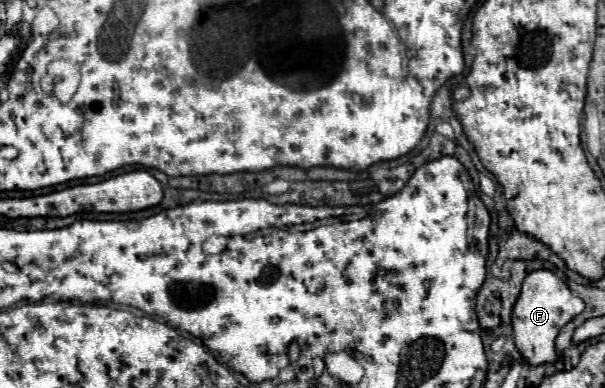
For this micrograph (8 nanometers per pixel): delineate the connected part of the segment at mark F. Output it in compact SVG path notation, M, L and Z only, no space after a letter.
M552 271L528 273L513 307L511 322L514 329L514 343L522 353L522 357L532 365L554 363L558 359L558 353L554 349L556 335L572 317L576 317L584 309L585 304L582 299L576 293L572 293L568 285Z

